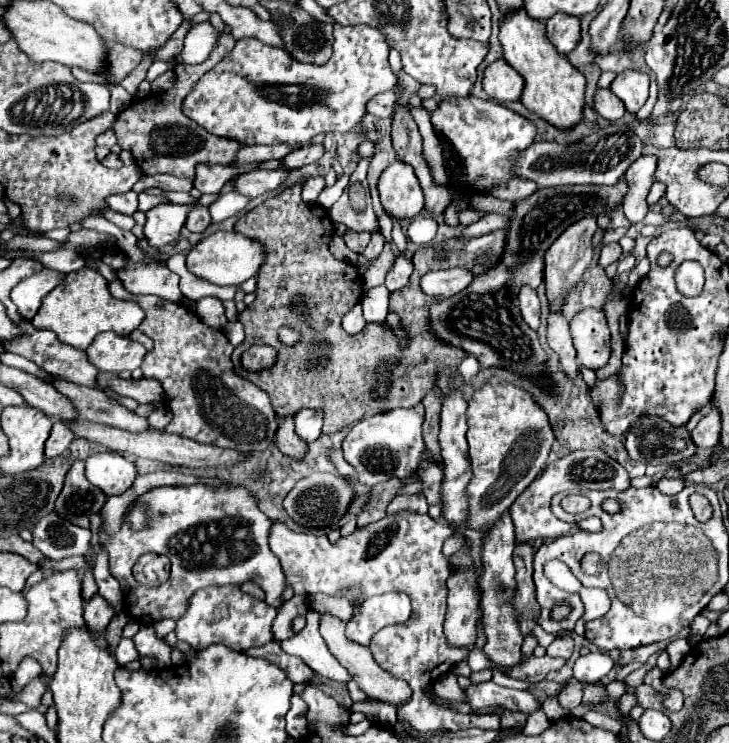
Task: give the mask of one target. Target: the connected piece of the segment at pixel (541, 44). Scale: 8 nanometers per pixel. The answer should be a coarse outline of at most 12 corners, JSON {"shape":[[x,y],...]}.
{"shape":[[510,11],[498,35],[522,103],[556,127],[582,119],[584,75],[546,23]]}

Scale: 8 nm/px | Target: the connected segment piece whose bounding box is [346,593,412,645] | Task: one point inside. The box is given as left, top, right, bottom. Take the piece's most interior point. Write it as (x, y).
(391, 608)

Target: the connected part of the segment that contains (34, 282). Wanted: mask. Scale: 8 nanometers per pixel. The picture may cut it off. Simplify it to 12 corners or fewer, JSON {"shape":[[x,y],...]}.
{"shape":[[44,267],[10,293],[24,319],[32,319],[42,297],[64,273]]}

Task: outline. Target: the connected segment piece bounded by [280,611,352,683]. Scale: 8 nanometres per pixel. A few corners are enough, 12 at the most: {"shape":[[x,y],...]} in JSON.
{"shape":[[308,611],[306,627],[280,641],[318,675],[336,683],[352,677],[328,651],[318,631],[320,615]]}

